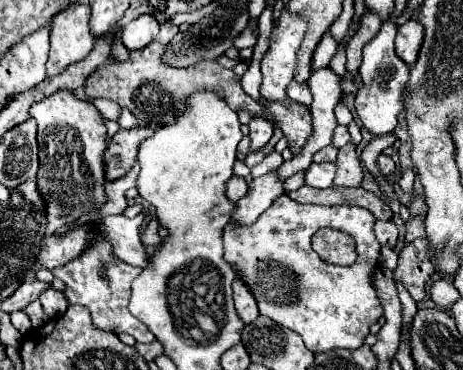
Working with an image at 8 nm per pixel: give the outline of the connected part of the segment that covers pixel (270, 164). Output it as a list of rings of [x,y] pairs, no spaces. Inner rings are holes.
[[[271,151],[259,165],[251,167],[251,175],[253,175],[253,177],[259,177],[259,175],[263,175],[263,173],[269,173],[269,171],[281,167],[281,163],[283,163],[283,157],[281,157],[277,151]]]

